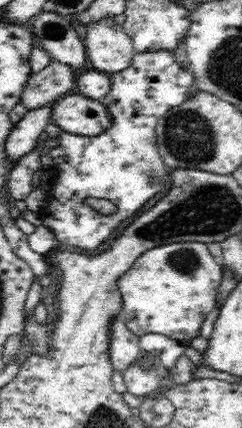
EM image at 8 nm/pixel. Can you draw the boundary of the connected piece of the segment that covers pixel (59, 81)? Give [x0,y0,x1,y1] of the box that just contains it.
[21,59,76,110]

